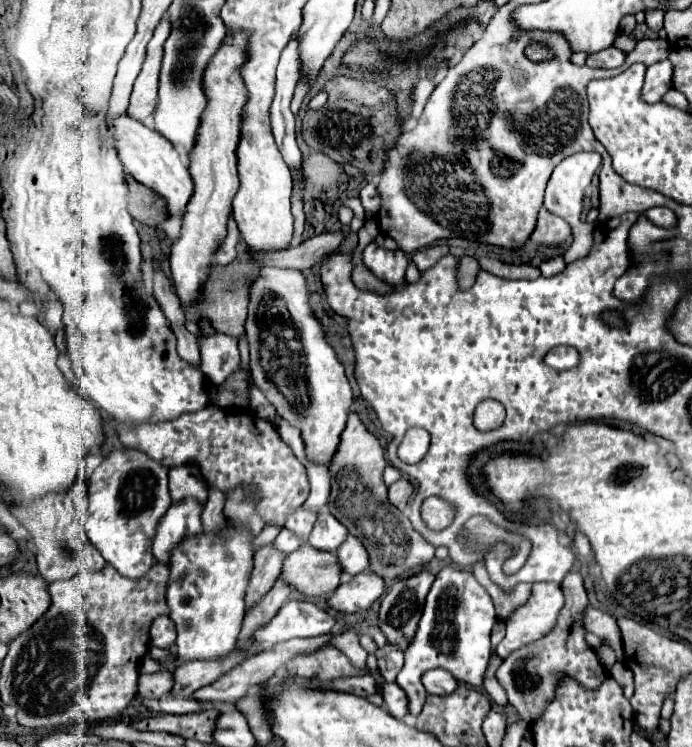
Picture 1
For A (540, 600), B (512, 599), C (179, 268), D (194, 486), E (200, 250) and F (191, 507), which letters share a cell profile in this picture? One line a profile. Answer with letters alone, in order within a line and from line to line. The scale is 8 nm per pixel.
A
B
C E
D
F

